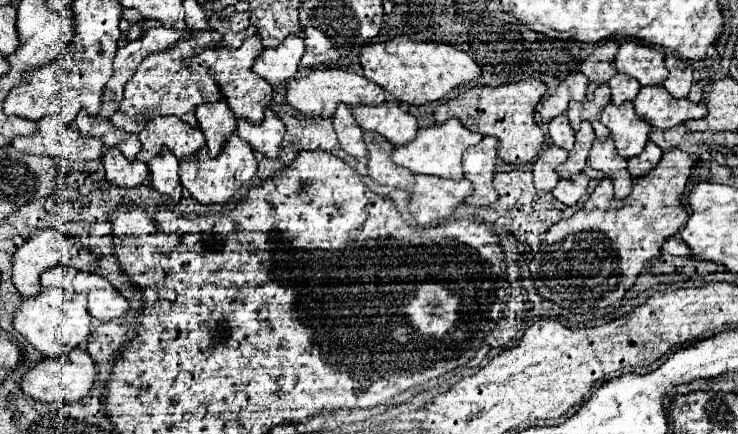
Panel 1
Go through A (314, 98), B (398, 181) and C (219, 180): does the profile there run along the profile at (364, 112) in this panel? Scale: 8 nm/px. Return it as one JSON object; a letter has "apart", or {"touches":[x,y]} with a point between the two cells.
{"A":{"touches":[368,104]},"B":{"touches":[381,136]},"C":"apart"}

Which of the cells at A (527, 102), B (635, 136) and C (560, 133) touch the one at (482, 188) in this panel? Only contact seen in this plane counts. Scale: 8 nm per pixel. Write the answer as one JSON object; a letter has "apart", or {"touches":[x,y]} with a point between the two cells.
{"A":{"touches":[497,144]},"B":"apart","C":"apart"}

